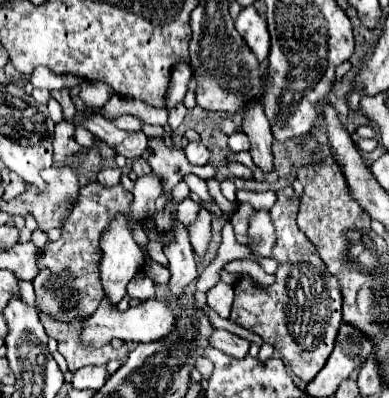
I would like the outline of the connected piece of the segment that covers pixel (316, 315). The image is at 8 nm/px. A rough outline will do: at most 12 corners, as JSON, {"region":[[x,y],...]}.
{"region":[[293,188],[269,212],[275,282],[233,284],[229,320],[301,380],[341,326],[339,280],[295,224]]}

